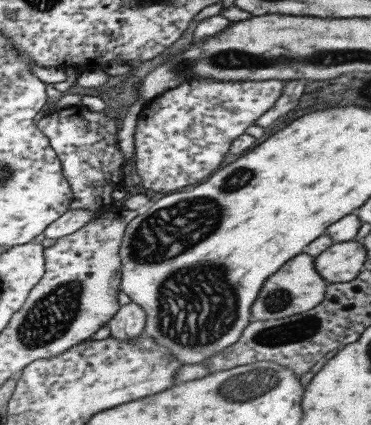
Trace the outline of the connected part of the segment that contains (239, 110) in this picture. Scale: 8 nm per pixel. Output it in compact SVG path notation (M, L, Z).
M187 79L147 100L137 114L133 130L140 186L166 195L204 180L220 166L230 143L276 102L282 87L281 80Z

